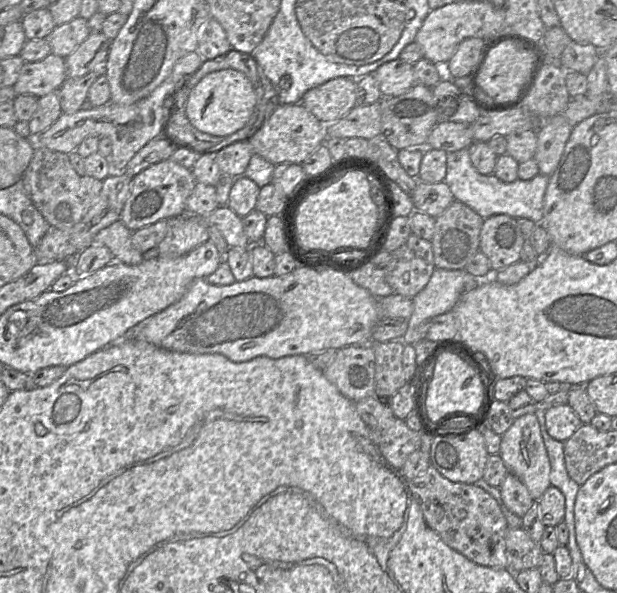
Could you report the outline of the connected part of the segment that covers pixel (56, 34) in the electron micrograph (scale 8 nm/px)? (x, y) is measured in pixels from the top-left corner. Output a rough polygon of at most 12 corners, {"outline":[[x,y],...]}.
{"outline":[[78,16],[55,26],[47,40],[51,53],[69,56],[91,34]]}

